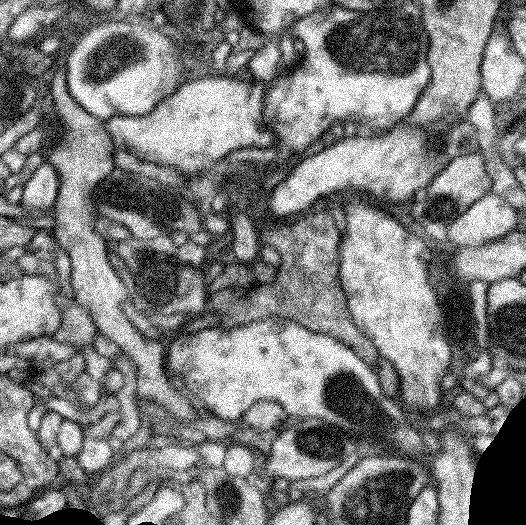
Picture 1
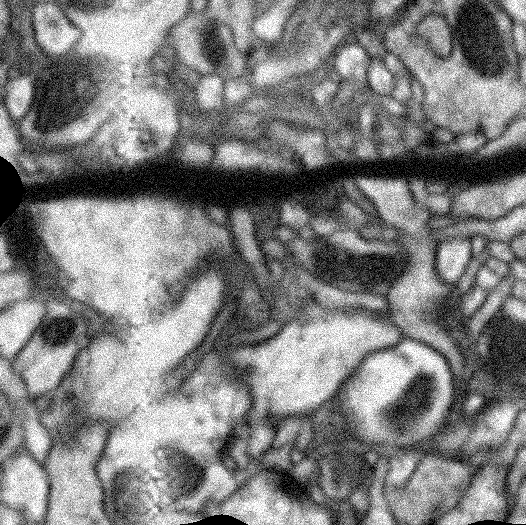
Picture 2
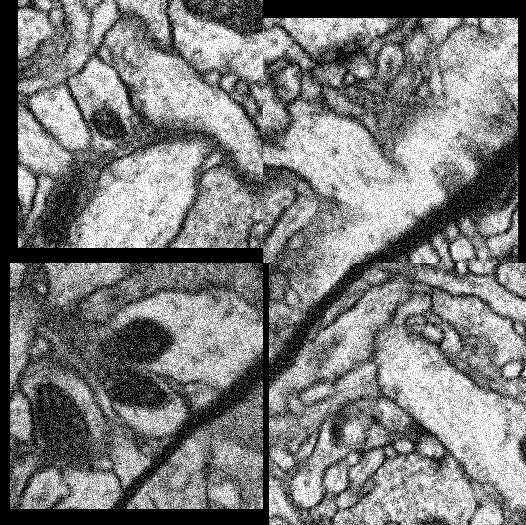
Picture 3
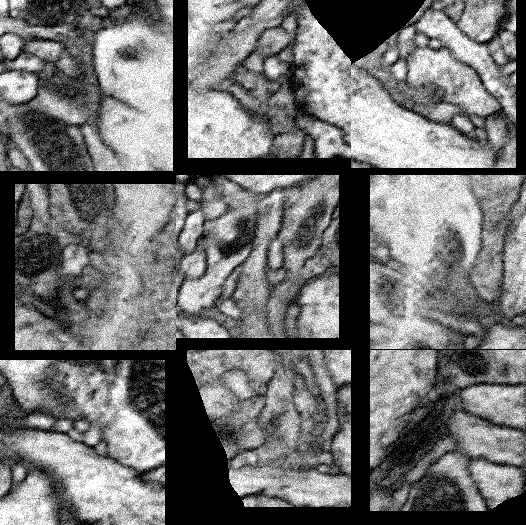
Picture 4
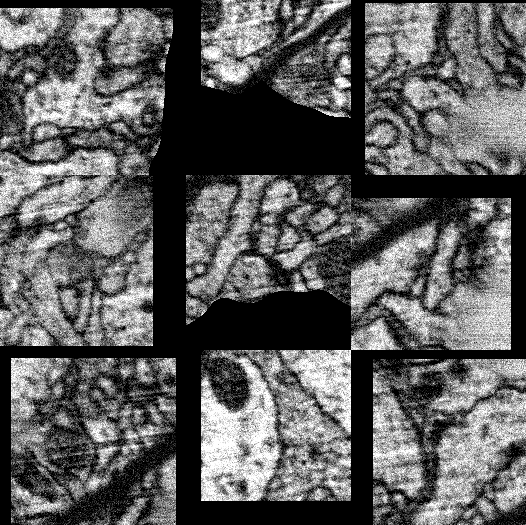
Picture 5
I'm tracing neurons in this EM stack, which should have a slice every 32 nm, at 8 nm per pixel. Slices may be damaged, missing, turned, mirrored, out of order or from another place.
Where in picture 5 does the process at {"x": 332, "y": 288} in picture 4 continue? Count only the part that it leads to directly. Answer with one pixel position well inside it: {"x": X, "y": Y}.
{"x": 216, "y": 477}

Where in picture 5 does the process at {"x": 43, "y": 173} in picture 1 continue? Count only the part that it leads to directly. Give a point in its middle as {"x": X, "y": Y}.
{"x": 284, "y": 195}

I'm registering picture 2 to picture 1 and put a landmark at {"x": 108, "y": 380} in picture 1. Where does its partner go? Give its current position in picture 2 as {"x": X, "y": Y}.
{"x": 353, "y": 137}

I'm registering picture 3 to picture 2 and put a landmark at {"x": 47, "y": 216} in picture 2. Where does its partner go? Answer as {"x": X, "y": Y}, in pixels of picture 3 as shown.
{"x": 82, "y": 243}

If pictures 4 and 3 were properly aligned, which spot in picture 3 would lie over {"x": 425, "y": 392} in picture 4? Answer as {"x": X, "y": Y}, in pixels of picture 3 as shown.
{"x": 100, "y": 179}

